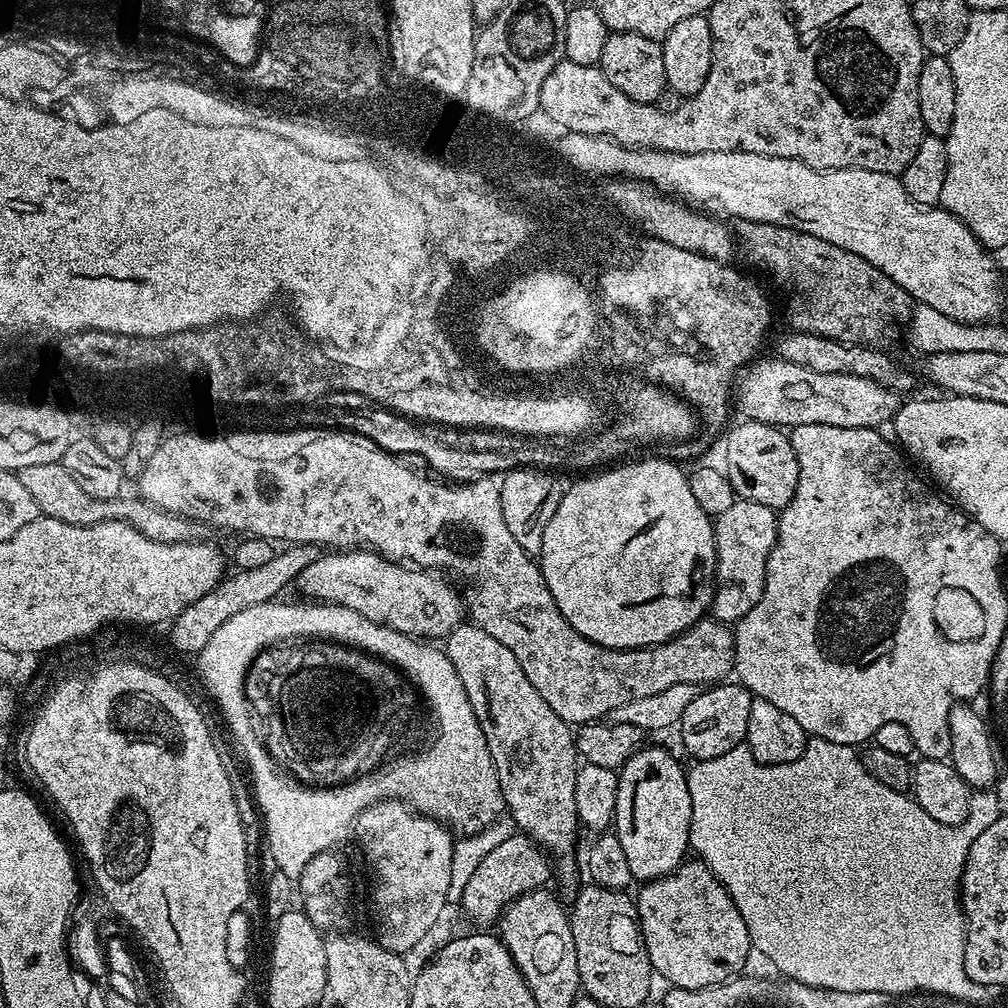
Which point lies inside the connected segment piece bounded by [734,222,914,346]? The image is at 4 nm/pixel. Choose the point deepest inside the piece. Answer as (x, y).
(836, 294)

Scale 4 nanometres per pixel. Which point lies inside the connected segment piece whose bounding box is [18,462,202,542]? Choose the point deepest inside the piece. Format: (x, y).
(53, 488)

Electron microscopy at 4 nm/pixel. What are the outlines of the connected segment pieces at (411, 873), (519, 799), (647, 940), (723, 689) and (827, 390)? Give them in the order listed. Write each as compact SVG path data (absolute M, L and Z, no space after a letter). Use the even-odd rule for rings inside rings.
M380 800L358 817L354 840L355 836L372 871L377 920L374 939L386 950L408 954L427 938L448 904L453 833L440 821L413 812L402 800Z
M462 622L448 633L446 651L450 662L454 662L454 670L458 670L458 678L462 678L466 698L486 738L490 758L498 774L498 786L504 795L505 809L509 813L512 811L511 823L551 857L554 861L555 879L560 879L561 886L575 889L576 864L578 868L578 856L577 860L575 856L576 828L581 827L581 822L574 806L574 778L578 767L578 753L573 729L565 720L558 718L558 714L554 714L554 710L546 706L542 694L538 694L538 690L530 686L530 678L522 674L518 658L514 658L514 654L510 654L510 650L506 650L506 646L498 642L498 638L490 638L486 630L471 622Z
M692 858L680 865L670 876L647 881L640 893L635 893L636 916L640 920L640 933L646 954L652 963L653 973L674 988L709 988L733 979L744 968L748 952L753 951L752 939L738 914L738 906L722 886L722 882L699 859Z
M721 682L697 691L694 702L690 702L690 706L686 706L686 714L682 714L678 725L680 740L693 761L718 758L718 754L726 754L747 741L750 706L754 697L743 684L728 683Z
M756 358L740 369L734 383L734 408L743 419L757 420L763 424L797 428L800 424L825 424L826 426L846 426L847 428L879 429L895 417L900 409L901 397L884 388L868 377L856 377L852 373L816 373L814 370L791 364L782 359Z

